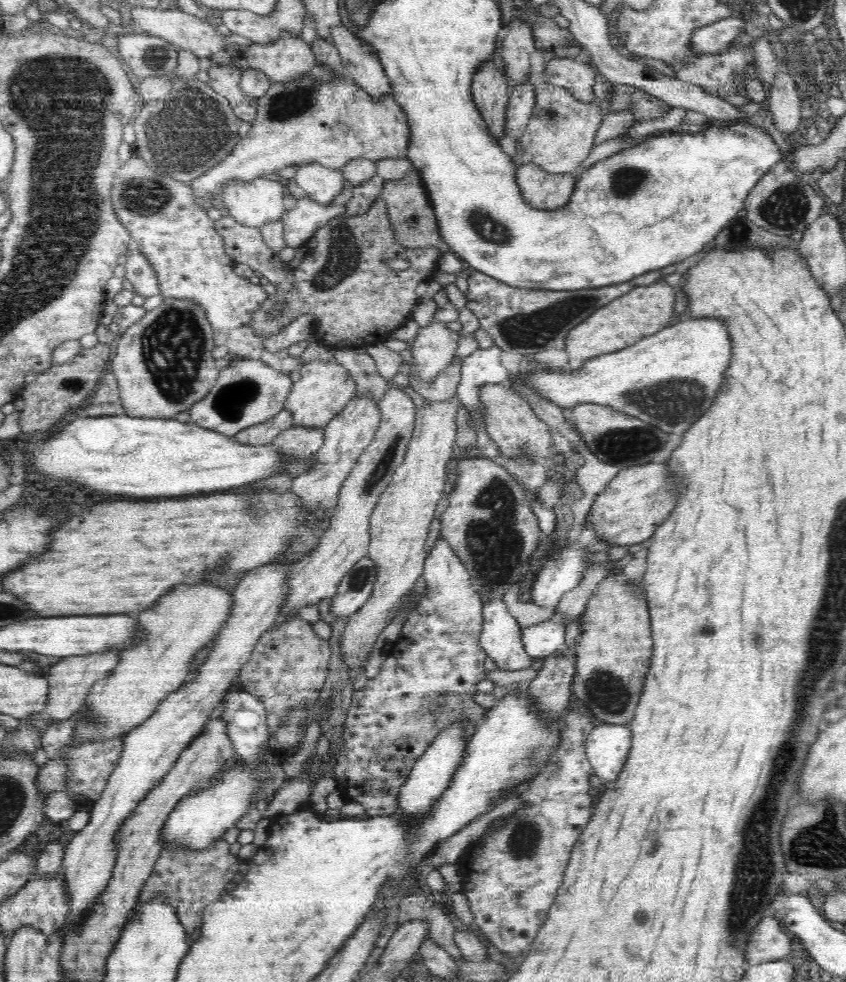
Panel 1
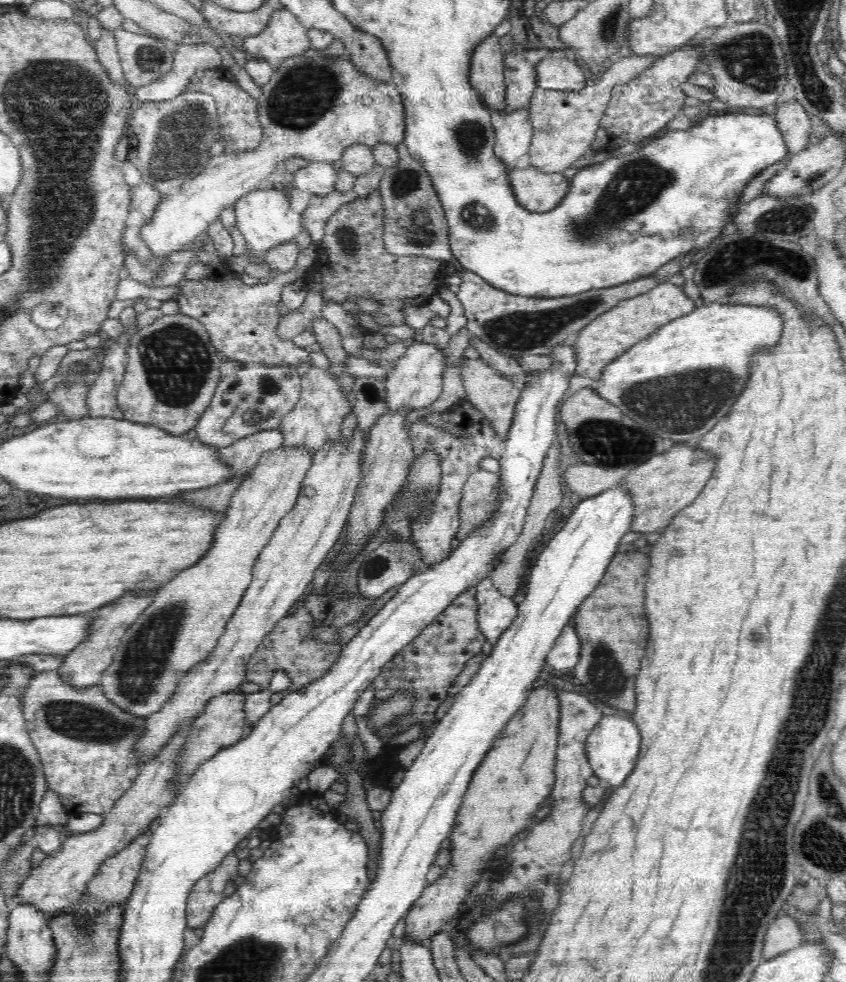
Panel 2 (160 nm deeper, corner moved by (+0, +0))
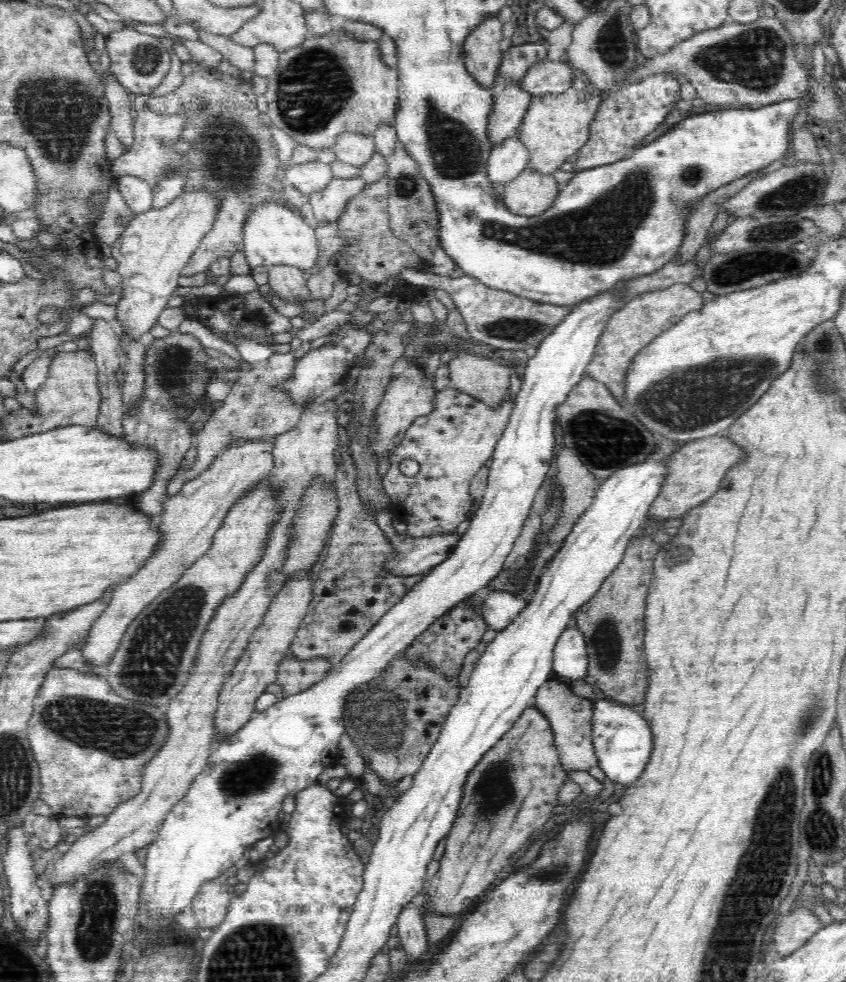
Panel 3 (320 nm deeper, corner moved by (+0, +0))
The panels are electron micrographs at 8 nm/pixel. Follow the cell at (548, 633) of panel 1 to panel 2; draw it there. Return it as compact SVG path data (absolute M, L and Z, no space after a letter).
M572 623L568 624L564 626L560 636L556 638L554 646L550 648L550 652L546 656L546 665L561 672L572 671L578 664L580 648L577 630Z

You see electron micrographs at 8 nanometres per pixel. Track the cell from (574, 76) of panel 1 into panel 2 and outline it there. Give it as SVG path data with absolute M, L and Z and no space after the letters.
M538 55L535 57L537 86L544 90L582 90L587 78L576 62L562 55L555 58Z

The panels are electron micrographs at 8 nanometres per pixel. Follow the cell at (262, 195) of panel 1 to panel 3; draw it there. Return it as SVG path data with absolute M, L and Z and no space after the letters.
M262 202L250 208L246 222L244 222L243 239L244 254L251 269L290 265L304 272L316 266L320 258L320 248L314 229L304 221L303 217L292 212L286 204Z

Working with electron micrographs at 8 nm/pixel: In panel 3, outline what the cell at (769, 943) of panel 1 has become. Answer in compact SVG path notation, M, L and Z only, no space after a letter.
M793 907L791 912L787 915L779 916L775 927L775 933L772 938L778 958L792 954L795 950L804 946L804 944L806 944L806 942L808 942L808 940L810 940L810 938L812 938L812 936L822 927L823 924L820 922L820 919L818 919L810 909Z

